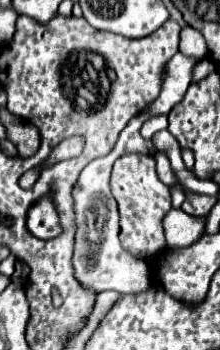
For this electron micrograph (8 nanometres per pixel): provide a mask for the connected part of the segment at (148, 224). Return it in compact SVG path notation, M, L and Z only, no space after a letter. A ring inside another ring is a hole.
M129 154L120 157L113 165L111 187L113 187L118 211L121 213L121 233L119 233L121 247L143 261L165 251L167 243L165 243L161 221L172 208L171 193L169 187L157 179L155 159L151 155Z

